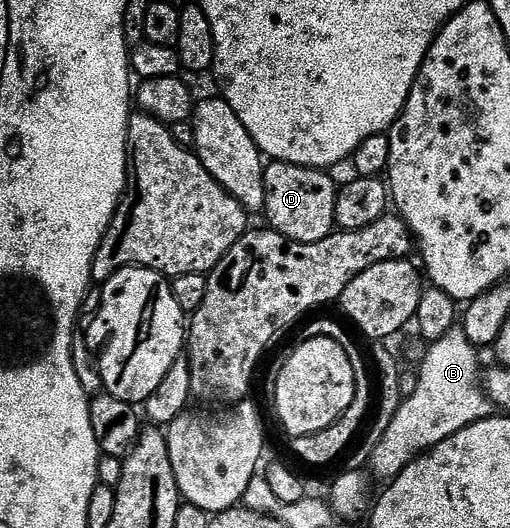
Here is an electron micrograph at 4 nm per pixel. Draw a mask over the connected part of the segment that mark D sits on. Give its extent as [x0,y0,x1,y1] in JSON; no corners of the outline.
[262,161,337,243]

